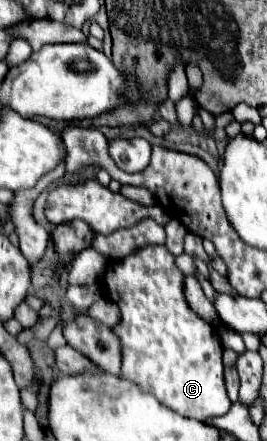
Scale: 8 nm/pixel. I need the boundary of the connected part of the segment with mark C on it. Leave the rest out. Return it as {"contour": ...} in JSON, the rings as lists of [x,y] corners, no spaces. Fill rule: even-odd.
{"contour":[[[147,244],[123,260],[111,262],[103,274],[103,294],[121,310],[113,332],[121,342],[125,380],[153,394],[173,412],[209,420],[231,408],[223,376],[223,346],[217,330],[189,310],[185,302],[185,274],[175,266],[167,246]]]}

